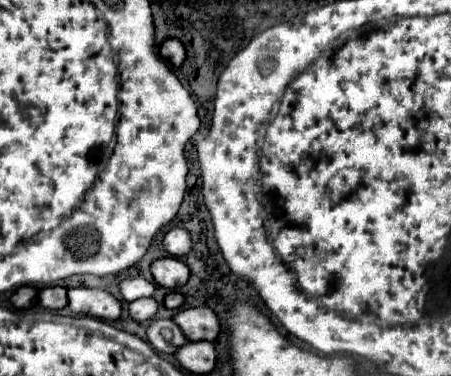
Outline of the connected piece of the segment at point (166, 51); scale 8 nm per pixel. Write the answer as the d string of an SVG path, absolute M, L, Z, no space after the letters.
M166 40L162 46L160 46L160 56L164 60L168 60L174 68L180 68L184 64L184 46L178 42L178 40Z

